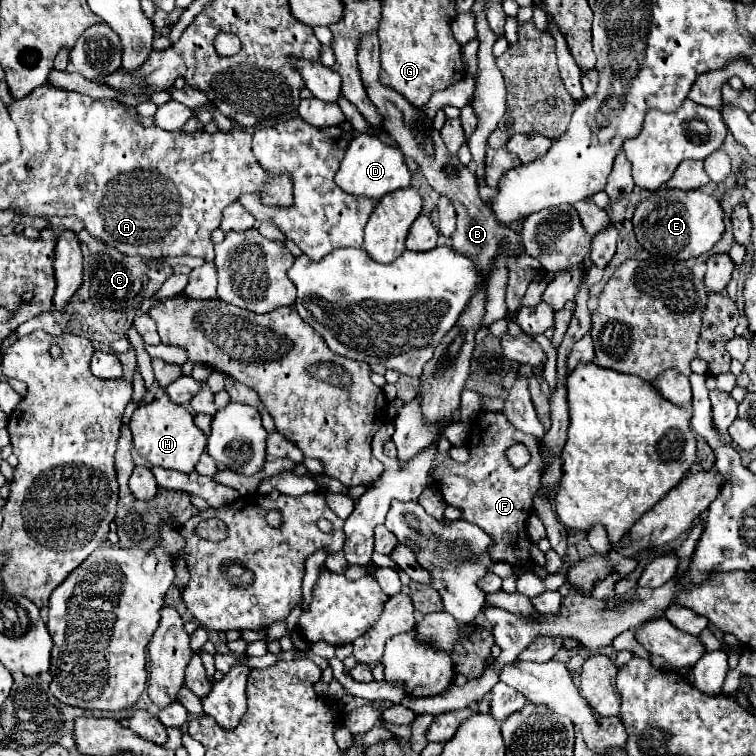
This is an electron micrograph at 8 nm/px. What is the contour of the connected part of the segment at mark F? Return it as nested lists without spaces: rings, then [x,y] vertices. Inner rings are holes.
[[[483,410],[477,414],[477,418],[471,424],[467,450],[469,450],[469,460],[465,464],[447,458],[439,462],[437,468],[433,470],[433,478],[439,484],[439,492],[443,494],[443,500],[449,506],[461,510],[461,520],[477,524],[481,530],[485,530],[491,536],[493,546],[489,548],[489,556],[493,562],[507,562],[511,566],[519,564],[521,560],[527,562],[531,540],[527,536],[525,524],[527,518],[531,516],[533,498],[535,492],[539,490],[541,472],[543,472],[541,454],[535,436],[527,436],[516,430],[503,412]],[[515,442],[525,444],[531,452],[531,462],[519,470],[513,468],[505,458],[505,450]]]

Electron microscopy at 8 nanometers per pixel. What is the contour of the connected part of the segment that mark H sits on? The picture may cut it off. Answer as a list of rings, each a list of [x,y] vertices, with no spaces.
[[[159,394],[153,402],[141,404],[129,422],[131,434],[133,434],[133,446],[135,450],[151,464],[161,468],[171,468],[177,472],[193,472],[199,456],[205,452],[207,436],[193,424],[193,414],[171,402],[167,394]]]

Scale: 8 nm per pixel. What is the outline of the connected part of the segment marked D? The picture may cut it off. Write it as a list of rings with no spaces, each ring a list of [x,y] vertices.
[[[359,134],[351,140],[347,154],[335,174],[335,182],[343,192],[353,196],[367,196],[375,200],[381,200],[391,190],[407,188],[409,180],[411,180],[411,172],[403,162],[401,150],[395,146],[387,146],[379,138],[369,134]]]

